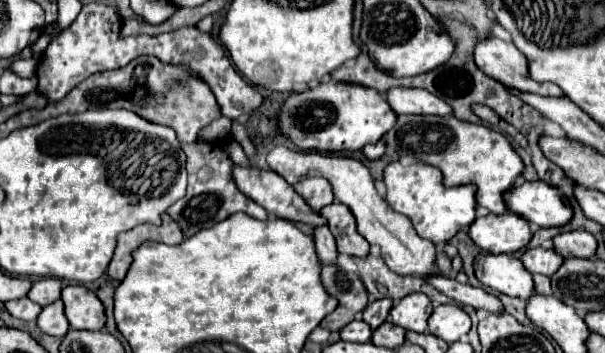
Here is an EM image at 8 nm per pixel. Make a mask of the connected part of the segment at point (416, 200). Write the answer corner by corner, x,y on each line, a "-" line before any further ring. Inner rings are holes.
390,162
384,168
384,182
386,182
386,202
398,212
410,218
414,230
434,242
448,242
456,232
462,228
468,228
476,220
476,186
464,184
464,186
444,186
442,184
442,172
428,164
414,164
404,168
400,162

